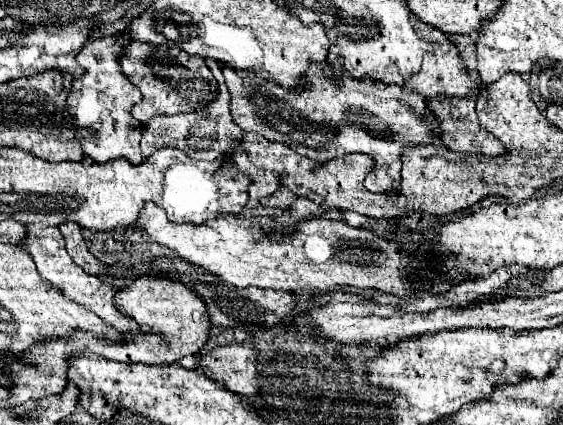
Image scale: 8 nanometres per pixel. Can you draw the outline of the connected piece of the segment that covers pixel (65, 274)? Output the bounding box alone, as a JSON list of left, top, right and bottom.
[22,224,138,332]

